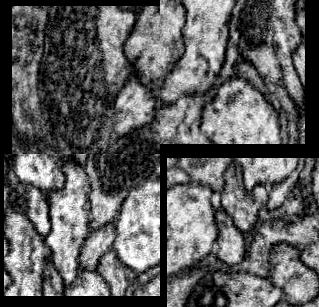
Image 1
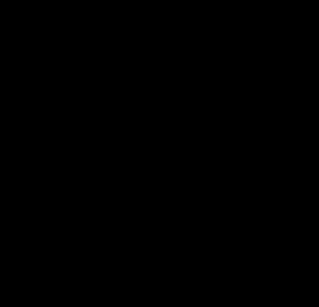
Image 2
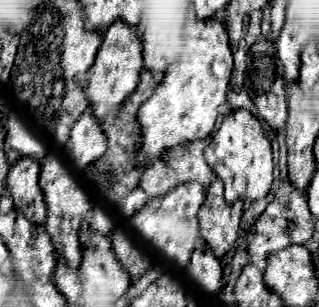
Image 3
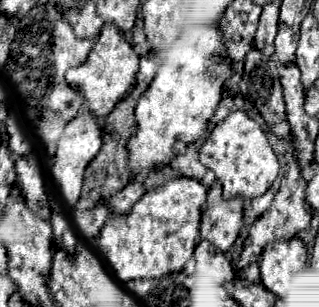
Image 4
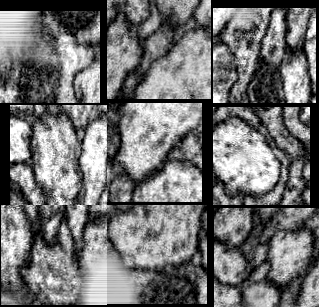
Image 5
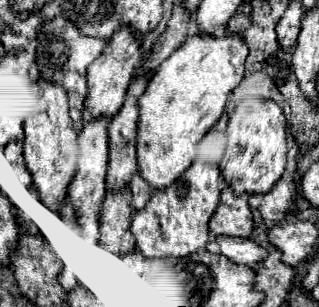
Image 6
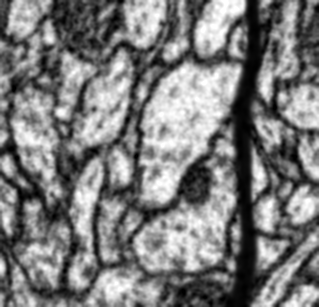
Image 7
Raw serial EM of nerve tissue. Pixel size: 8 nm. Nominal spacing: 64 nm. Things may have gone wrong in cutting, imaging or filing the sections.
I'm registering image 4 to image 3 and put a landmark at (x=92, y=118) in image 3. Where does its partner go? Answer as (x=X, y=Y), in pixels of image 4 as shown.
(x=97, y=107)

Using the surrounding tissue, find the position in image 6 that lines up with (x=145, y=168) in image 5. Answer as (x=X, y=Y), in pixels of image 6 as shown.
(x=169, y=167)

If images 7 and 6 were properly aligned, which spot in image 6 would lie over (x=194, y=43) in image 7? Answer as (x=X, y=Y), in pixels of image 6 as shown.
(x=191, y=32)

